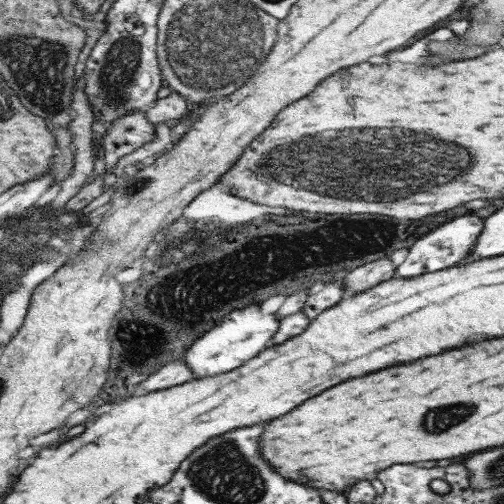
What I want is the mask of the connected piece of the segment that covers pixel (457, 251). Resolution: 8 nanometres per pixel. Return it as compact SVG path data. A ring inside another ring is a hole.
M473 212L443 222L427 234L417 238L407 249L407 255L401 264L395 267L397 278L415 278L421 274L434 273L446 269L467 257L471 245L475 245L475 237L483 229L483 218Z

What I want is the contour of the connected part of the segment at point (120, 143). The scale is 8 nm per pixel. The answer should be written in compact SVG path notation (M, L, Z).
M137 109L115 119L107 135L102 137L103 161L107 173L113 174L121 158L129 156L131 152L153 141L155 133L157 133L156 127L151 124L151 121L147 121L145 109Z

